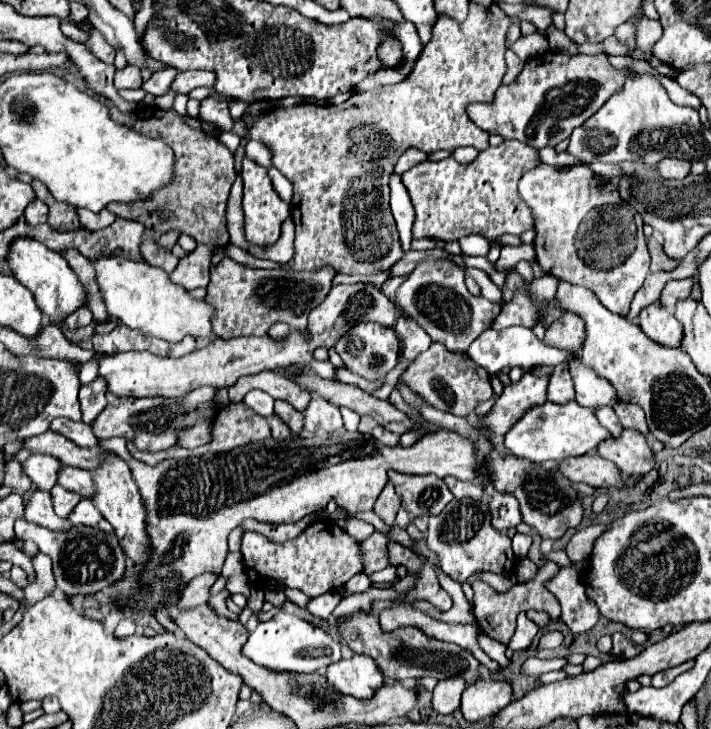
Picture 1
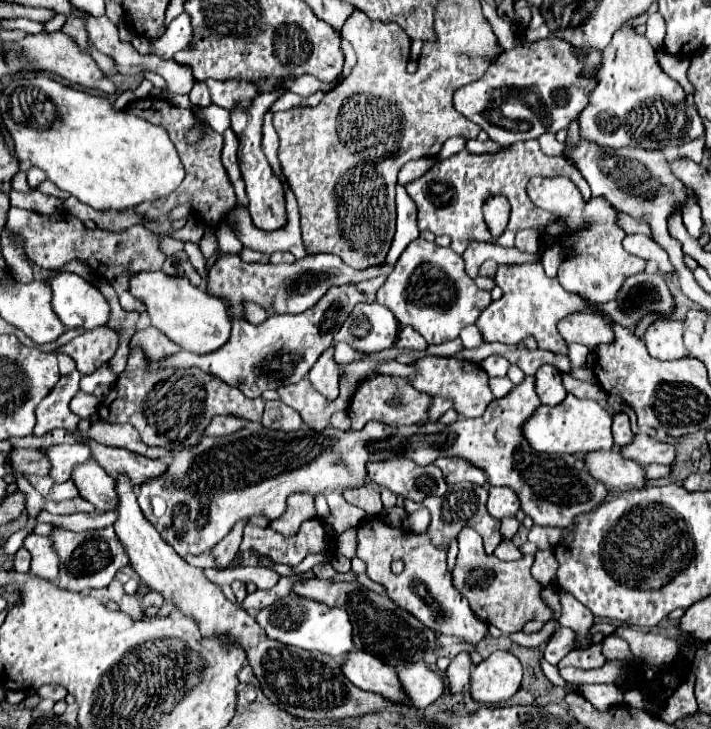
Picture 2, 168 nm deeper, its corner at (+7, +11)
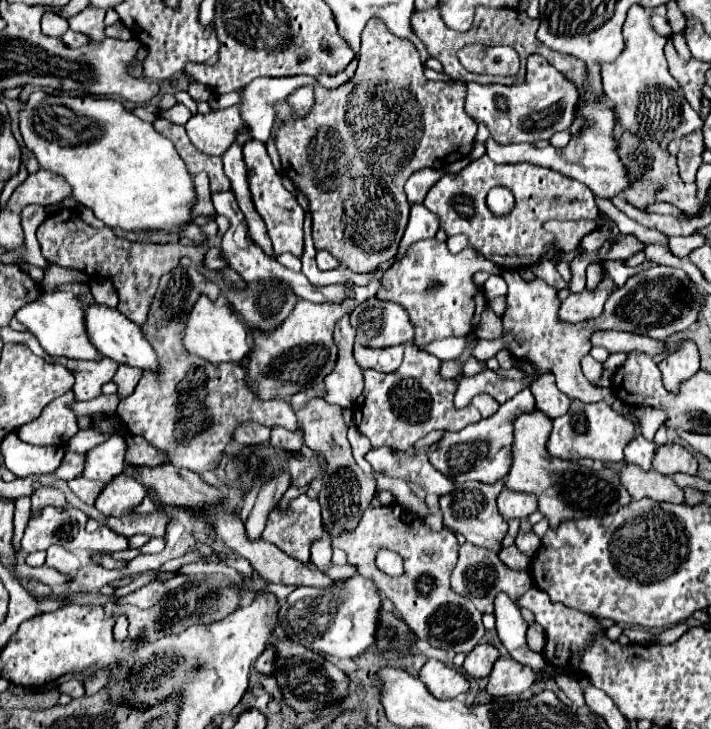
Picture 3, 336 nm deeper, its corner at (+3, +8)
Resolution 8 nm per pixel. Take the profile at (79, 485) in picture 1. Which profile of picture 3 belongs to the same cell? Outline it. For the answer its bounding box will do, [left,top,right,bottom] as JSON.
[95,474,147,516]

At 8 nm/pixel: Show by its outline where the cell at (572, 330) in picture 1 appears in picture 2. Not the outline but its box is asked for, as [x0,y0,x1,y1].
[559,313,613,349]

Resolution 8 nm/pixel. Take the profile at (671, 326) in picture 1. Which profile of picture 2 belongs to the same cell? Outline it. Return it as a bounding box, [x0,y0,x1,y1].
[645,315,687,361]

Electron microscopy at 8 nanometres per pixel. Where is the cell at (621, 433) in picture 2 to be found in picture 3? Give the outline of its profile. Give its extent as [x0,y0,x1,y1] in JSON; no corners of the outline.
[625,434,657,470]

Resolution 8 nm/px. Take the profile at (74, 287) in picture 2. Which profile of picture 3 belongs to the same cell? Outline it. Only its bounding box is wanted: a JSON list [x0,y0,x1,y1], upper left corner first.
[85,304,159,372]

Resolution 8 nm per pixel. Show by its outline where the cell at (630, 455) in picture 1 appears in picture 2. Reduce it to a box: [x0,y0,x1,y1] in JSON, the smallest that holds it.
[619,433,675,465]

